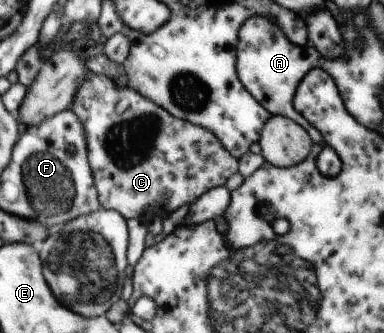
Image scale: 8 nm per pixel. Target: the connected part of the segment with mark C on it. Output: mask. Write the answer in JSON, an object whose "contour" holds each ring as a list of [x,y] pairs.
{"contour":[[[88,70],[70,109],[85,130],[89,166],[101,206],[117,210],[127,220],[137,219],[147,226],[155,218],[165,219],[212,188],[223,187],[238,172],[238,159],[210,129],[175,117],[129,87],[119,88],[105,74]]]}

